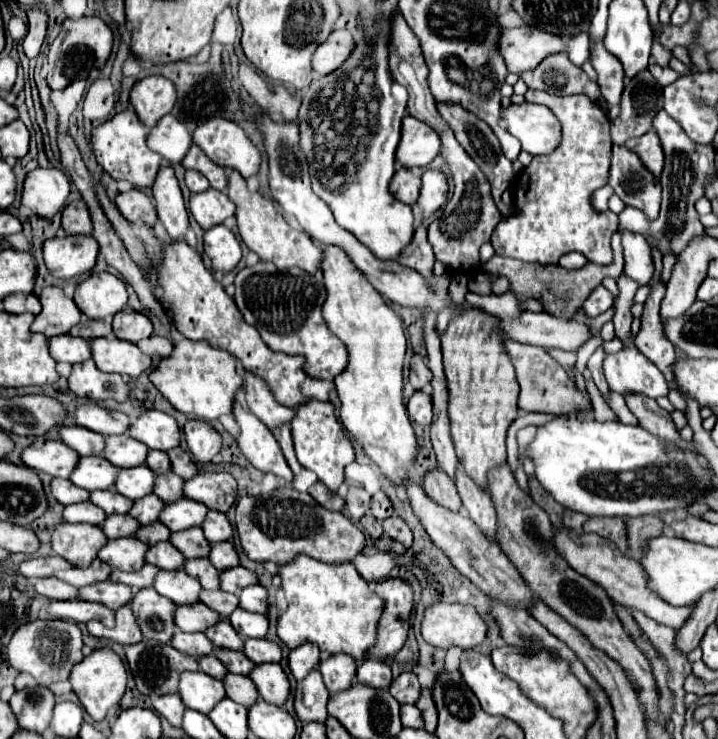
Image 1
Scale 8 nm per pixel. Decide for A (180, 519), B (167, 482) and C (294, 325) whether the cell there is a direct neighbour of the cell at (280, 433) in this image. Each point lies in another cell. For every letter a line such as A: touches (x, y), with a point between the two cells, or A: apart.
A: apart
B: apart
C: apart

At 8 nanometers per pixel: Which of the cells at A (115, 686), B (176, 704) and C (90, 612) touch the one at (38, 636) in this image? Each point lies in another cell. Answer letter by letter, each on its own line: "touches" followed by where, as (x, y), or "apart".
A: touches (73, 666)
B: apart
C: touches (63, 619)

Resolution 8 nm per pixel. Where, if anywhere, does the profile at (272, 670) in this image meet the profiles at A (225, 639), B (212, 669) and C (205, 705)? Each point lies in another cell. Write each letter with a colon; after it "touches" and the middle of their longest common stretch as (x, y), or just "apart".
A: apart
B: apart
C: apart

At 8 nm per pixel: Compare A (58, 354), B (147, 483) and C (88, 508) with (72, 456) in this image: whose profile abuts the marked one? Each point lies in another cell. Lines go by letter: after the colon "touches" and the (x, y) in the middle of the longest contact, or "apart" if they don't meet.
A: apart
B: apart
C: apart

